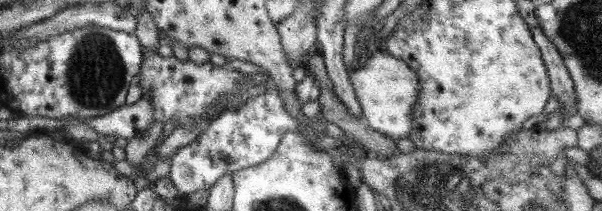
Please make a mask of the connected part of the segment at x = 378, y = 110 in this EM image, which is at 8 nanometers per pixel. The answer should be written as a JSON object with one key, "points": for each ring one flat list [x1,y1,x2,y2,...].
{"points":[[377,50,364,66,349,71,349,80,362,106,362,116,370,128,391,139,405,139,413,134,412,118,421,90,419,75,409,64,383,50]]}

